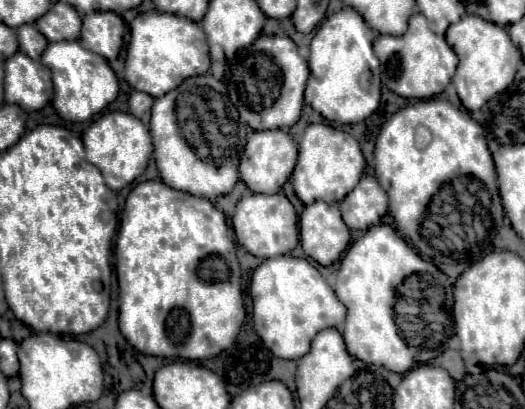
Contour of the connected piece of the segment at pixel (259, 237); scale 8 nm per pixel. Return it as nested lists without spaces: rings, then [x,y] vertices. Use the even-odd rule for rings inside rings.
[[[250,194],[242,198],[232,216],[232,228],[238,244],[258,258],[288,254],[298,244],[298,216],[284,194]]]

